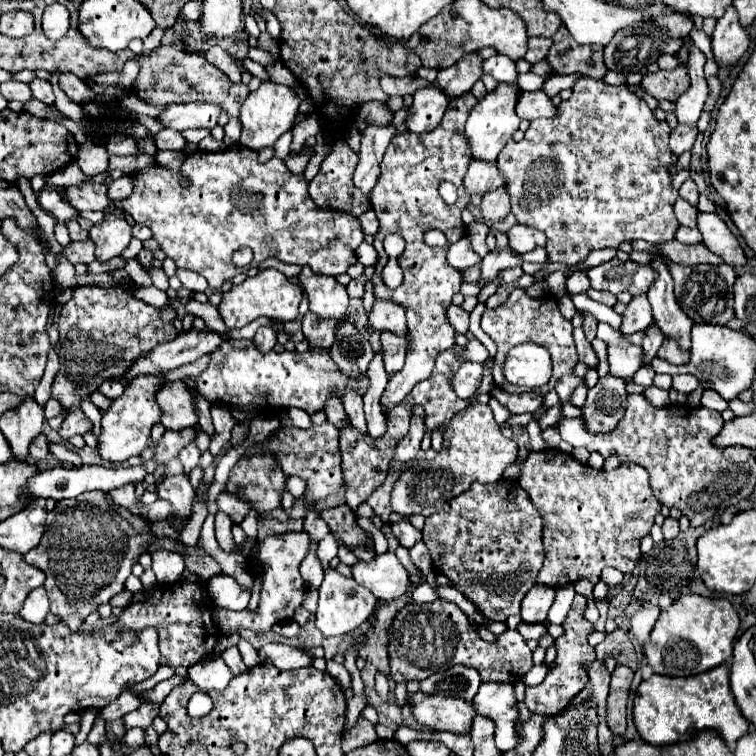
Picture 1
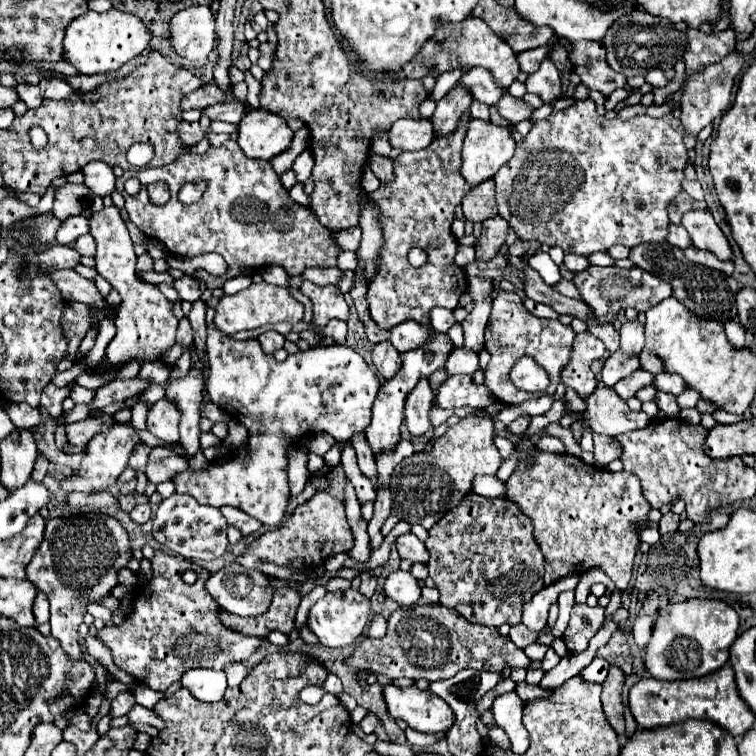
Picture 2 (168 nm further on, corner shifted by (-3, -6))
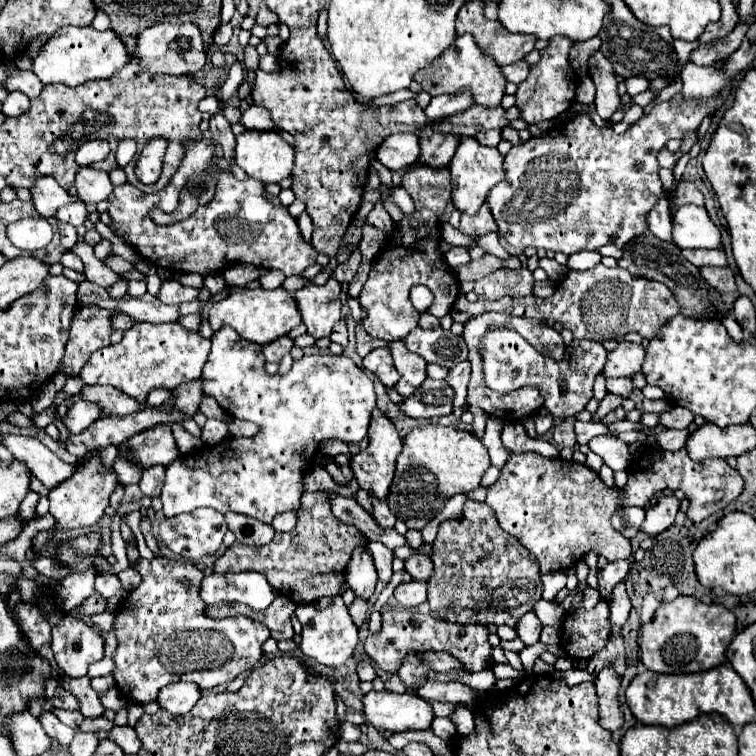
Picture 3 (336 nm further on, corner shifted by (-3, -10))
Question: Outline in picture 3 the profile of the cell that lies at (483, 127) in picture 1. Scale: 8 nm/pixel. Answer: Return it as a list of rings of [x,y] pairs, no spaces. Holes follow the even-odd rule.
[[[466,136],[462,138],[454,158],[448,164],[450,174],[452,174],[452,202],[460,212],[468,212],[468,214],[476,214],[480,210],[480,206],[484,204],[486,196],[490,194],[490,190],[504,180],[506,170],[504,170],[504,156],[498,152],[498,148],[490,148],[480,144],[476,138]]]

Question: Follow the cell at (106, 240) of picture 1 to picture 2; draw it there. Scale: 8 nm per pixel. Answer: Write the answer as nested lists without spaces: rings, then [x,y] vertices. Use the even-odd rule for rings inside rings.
[[[114,204],[110,208],[102,208],[100,212],[94,212],[94,216],[90,216],[88,222],[90,222],[90,234],[94,236],[94,240],[98,244],[96,270],[122,296],[122,304],[116,312],[116,330],[118,332],[106,348],[104,364],[108,368],[118,368],[118,366],[126,366],[130,362],[146,364],[146,362],[162,360],[170,352],[170,348],[176,344],[178,319],[172,314],[172,304],[166,300],[166,296],[156,286],[138,282],[136,254],[132,248],[132,240],[124,226],[124,220],[120,218],[120,212]]]

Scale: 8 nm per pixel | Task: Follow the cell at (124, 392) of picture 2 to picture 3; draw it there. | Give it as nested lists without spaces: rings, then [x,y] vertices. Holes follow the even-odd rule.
[[[78,400],[70,410],[68,414],[64,416],[64,424],[68,426],[68,430],[72,434],[76,432],[82,432],[86,430],[94,420],[98,420],[102,414],[102,408],[94,402],[88,402],[88,400]]]

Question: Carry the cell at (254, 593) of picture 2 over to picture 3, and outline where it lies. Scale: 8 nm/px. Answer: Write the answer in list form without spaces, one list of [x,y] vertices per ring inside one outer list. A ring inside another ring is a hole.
[[[238,572],[238,574],[210,574],[202,580],[202,600],[212,604],[246,604],[254,612],[264,612],[278,590],[260,572]]]

